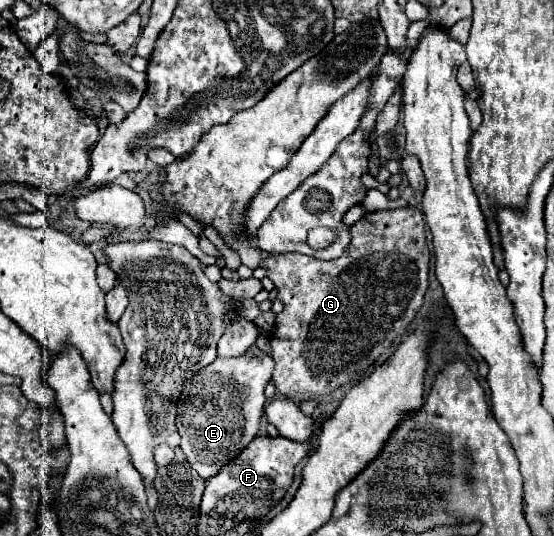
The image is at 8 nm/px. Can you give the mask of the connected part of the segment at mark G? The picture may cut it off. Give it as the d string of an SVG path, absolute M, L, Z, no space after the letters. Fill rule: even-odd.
M415 206L367 212L351 228L351 244L345 256L333 262L321 262L313 256L299 252L285 252L265 256L261 268L267 270L267 278L273 280L277 298L283 302L283 312L277 314L275 330L269 338L271 358L275 360L273 382L279 394L287 398L317 398L331 394L339 386L353 380L355 374L363 374L385 352L383 344L395 344L419 312L423 296L427 292L429 274L429 248L425 238L423 212Z

